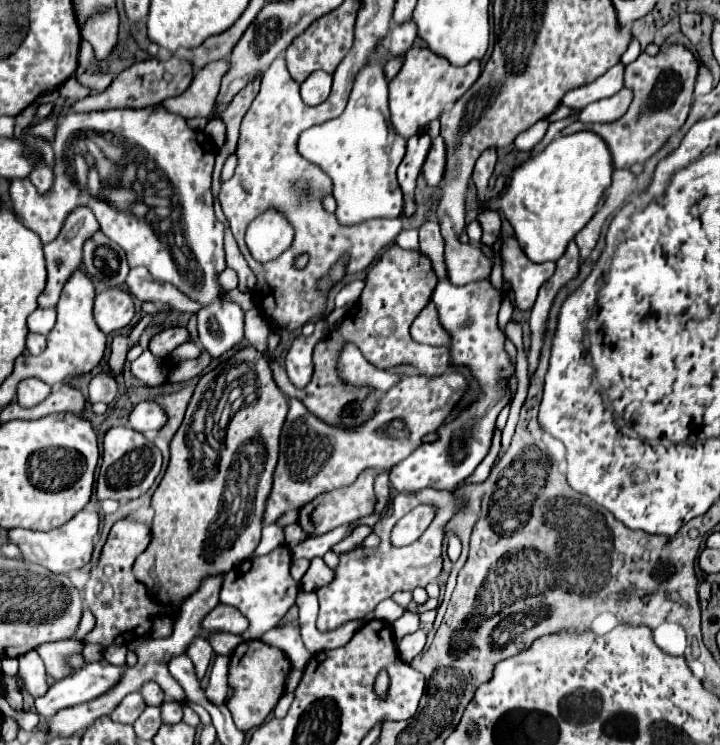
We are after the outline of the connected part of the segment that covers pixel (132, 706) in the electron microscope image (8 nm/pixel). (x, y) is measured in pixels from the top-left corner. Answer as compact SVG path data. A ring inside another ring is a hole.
M132 693L132 695L126 695L124 699L122 699L122 703L112 711L112 719L116 719L118 723L134 723L138 717L140 717L140 713L146 709L146 703L144 703L144 699L142 699L142 695L140 693Z

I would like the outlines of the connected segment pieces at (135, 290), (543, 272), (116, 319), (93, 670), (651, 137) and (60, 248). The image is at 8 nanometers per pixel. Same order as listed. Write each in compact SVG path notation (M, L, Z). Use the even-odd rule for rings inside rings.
M146 267L130 269L126 287L140 301L162 301L162 303L170 303L178 311L188 311L188 313L196 313L201 308L200 303L192 301L184 293L180 293L176 287L154 281Z
M516 235L502 239L500 249L504 281L514 291L514 303L520 311L530 311L536 303L538 289L554 275L554 267L542 267L542 263L532 263L524 251L520 251L520 243L516 243Z
M106 289L96 295L94 319L102 333L110 335L126 327L134 317L134 301L130 293L122 289Z
M104 659L86 663L74 675L56 681L46 695L36 697L36 711L48 719L60 709L92 701L102 693L106 693L108 689L112 689L122 677L124 669L126 665L116 667Z
M682 45L666 47L656 57L650 57L648 53L640 53L640 57L634 63L626 65L624 85L632 85L634 89L634 99L626 115L612 123L605 124L584 124L574 121L562 131L562 135L570 135L570 133L582 130L590 130L602 135L612 151L612 157L618 169L630 169L636 163L648 161L684 125L690 113L690 107L692 107L698 67L700 65L696 57Z
M78 207L68 215L68 221L64 223L60 235L44 245L44 255L46 255L46 269L48 269L48 285L44 289L44 293L38 297L38 307L56 307L56 299L60 299L60 291L64 289L64 283L72 277L72 271L78 271L82 265L82 249L84 243L88 241L88 235L92 235L92 231L98 231L98 221L94 217L94 213L88 207ZM84 219L84 223L80 221Z

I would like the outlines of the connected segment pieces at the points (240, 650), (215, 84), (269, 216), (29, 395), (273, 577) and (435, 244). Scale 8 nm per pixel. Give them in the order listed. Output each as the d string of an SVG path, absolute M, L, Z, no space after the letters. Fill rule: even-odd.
M242 641L234 649L228 665L228 683L232 695L226 705L232 713L236 729L254 729L264 723L268 713L274 711L280 697L284 695L284 683L290 671L292 671L292 663L288 655L278 647L250 645L250 641Z
M220 59L206 65L204 69L196 71L194 81L190 83L188 91L184 91L184 95L166 99L162 105L184 119L208 117L214 111L214 103L220 91L220 79L226 73L226 69L228 59Z
M266 211L248 225L246 245L258 263L280 257L292 243L294 229L278 211Z
M24 379L18 385L18 403L20 407L36 407L52 393L52 387L40 379Z
M286 545L276 547L266 555L252 555L230 573L224 575L224 587L220 589L220 603L236 607L242 615L248 617L250 629L244 639L260 639L266 631L272 629L294 605L296 595L300 593L298 583L290 575L292 553Z
M426 221L418 231L420 231L420 251L432 261L436 277L446 279L444 239L440 233L440 225L436 221Z

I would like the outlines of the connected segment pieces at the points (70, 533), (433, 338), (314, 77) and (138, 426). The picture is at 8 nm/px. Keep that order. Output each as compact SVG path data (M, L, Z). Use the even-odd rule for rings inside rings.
M84 509L74 519L64 523L62 527L46 531L46 533L30 531L30 529L10 529L10 541L20 547L24 561L38 563L46 567L50 573L68 573L72 569L84 567L90 561L92 549L94 549L94 537L98 535L98 527L100 527L98 513Z
M428 303L420 311L420 315L414 319L414 323L410 327L410 335L418 343L437 347L444 346L450 349L450 335L442 327L440 317L436 315L436 307L432 307L432 303Z
M314 71L304 83L302 83L302 99L306 105L320 105L324 99L328 99L332 89L332 75L324 71Z
M138 403L128 419L128 425L142 433L148 429L160 431L166 423L168 423L168 415L158 403Z

